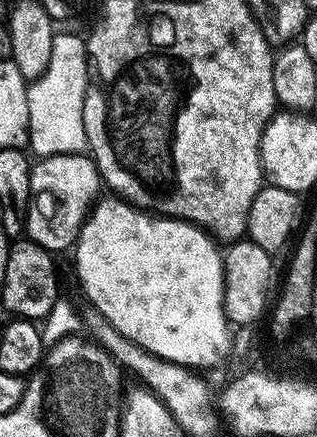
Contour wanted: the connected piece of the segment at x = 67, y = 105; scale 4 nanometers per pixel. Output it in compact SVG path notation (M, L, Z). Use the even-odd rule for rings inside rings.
M60 31L53 40L53 52L45 72L27 90L30 136L28 145L36 157L66 157L82 153L87 147L84 128L84 97L89 81L86 39Z

